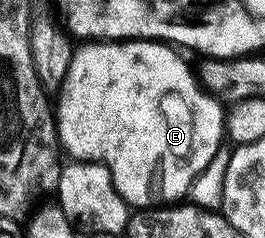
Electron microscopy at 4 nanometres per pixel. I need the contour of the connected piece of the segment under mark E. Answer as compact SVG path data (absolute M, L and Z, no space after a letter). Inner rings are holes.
M97 40L84 42L73 51L70 58L70 70L66 70L66 78L61 82L58 89L58 97L54 100L54 115L56 117L56 134L60 138L61 149L68 152L73 161L89 160L95 164L104 164L114 178L114 186L118 194L122 194L125 202L136 210L147 210L157 206L172 206L183 201L191 193L192 184L196 175L214 158L214 154L222 146L226 133L224 130L225 105L221 104L216 97L211 96L200 87L195 71L179 56L181 53L175 47L159 40Z

